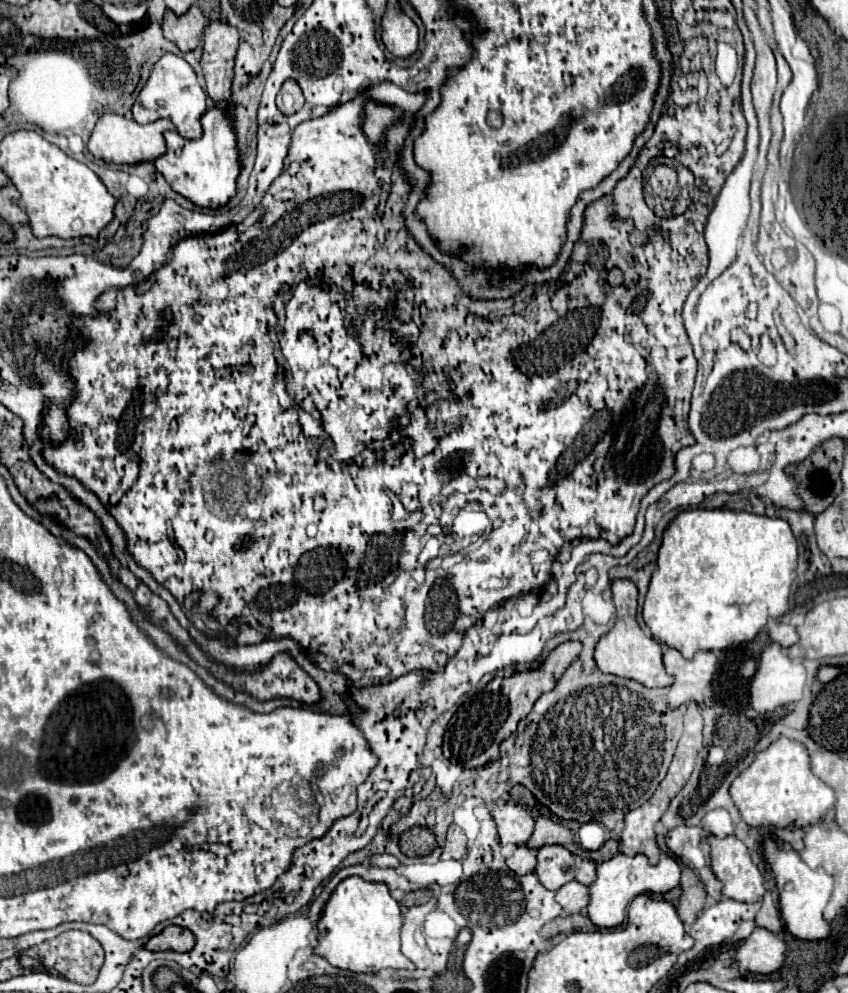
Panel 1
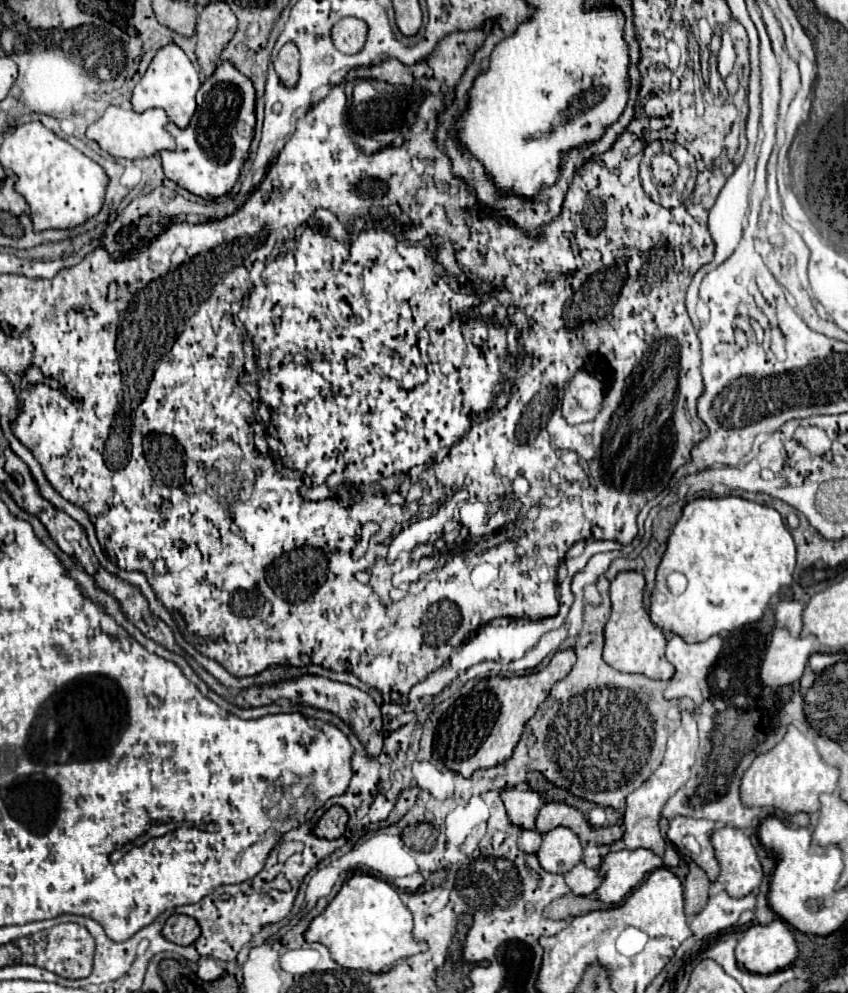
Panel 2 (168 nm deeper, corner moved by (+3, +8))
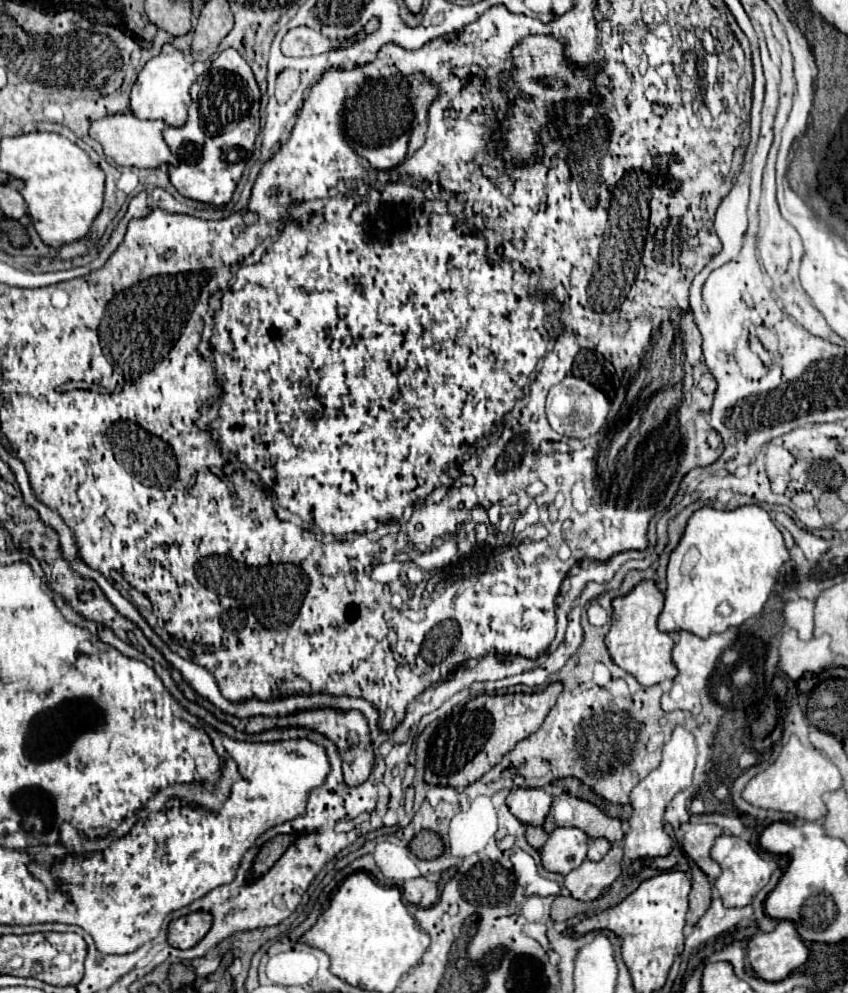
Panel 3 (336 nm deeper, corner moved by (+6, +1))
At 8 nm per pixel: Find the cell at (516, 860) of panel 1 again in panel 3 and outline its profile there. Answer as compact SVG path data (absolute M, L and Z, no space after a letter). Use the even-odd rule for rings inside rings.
M525 825L527 827L527 841L529 845L533 845L535 849L541 849L549 837L549 833L543 829L543 827L537 827L537 825Z

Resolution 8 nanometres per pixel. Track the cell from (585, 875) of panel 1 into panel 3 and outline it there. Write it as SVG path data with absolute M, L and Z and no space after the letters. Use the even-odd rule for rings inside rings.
M603 837L593 839L593 841L589 843L589 853L587 853L587 857L589 857L591 861L601 861L601 859L607 855L609 849L611 849L611 843L609 843L607 839L603 839Z

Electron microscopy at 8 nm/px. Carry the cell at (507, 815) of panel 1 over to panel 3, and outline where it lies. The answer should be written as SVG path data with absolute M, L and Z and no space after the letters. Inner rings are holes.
M513 787L511 793L507 795L507 805L511 813L519 821L535 823L535 825L543 825L549 813L551 801L553 801L553 795L541 787L535 787L535 789Z

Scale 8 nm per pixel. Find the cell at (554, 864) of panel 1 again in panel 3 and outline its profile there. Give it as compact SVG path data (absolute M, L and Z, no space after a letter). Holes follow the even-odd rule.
M557 827L541 847L543 867L567 875L587 857L589 835L577 827Z

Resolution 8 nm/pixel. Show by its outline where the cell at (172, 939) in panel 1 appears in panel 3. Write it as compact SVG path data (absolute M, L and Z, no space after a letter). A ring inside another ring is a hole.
M195 911L169 923L169 945L177 949L189 949L199 943L211 929L211 913Z

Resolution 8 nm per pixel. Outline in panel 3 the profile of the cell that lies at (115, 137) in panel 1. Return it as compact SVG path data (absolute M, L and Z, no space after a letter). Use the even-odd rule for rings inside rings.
M127 113L127 115L109 115L109 117L95 121L89 129L89 135L103 145L105 155L111 157L117 165L139 167L139 169L157 169L161 165L179 163L171 155L165 139L161 135L163 127L165 127L163 121L143 121L143 119L137 119L133 113Z

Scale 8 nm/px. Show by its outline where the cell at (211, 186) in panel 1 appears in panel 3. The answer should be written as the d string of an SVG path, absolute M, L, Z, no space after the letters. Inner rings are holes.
M229 47L211 63L207 73L197 77L191 87L191 97L193 103L187 123L183 127L163 129L171 153L179 159L179 165L169 169L169 179L183 197L211 205L227 205L259 133L261 89L249 63L237 49Z

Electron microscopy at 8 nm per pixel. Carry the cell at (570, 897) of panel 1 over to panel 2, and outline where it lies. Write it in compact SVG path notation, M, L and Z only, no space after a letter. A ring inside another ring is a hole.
M582 862L578 866L574 866L570 872L566 872L564 880L566 880L568 888L572 890L572 894L576 894L576 896L592 894L598 888L598 884L600 884L598 872L586 868Z

